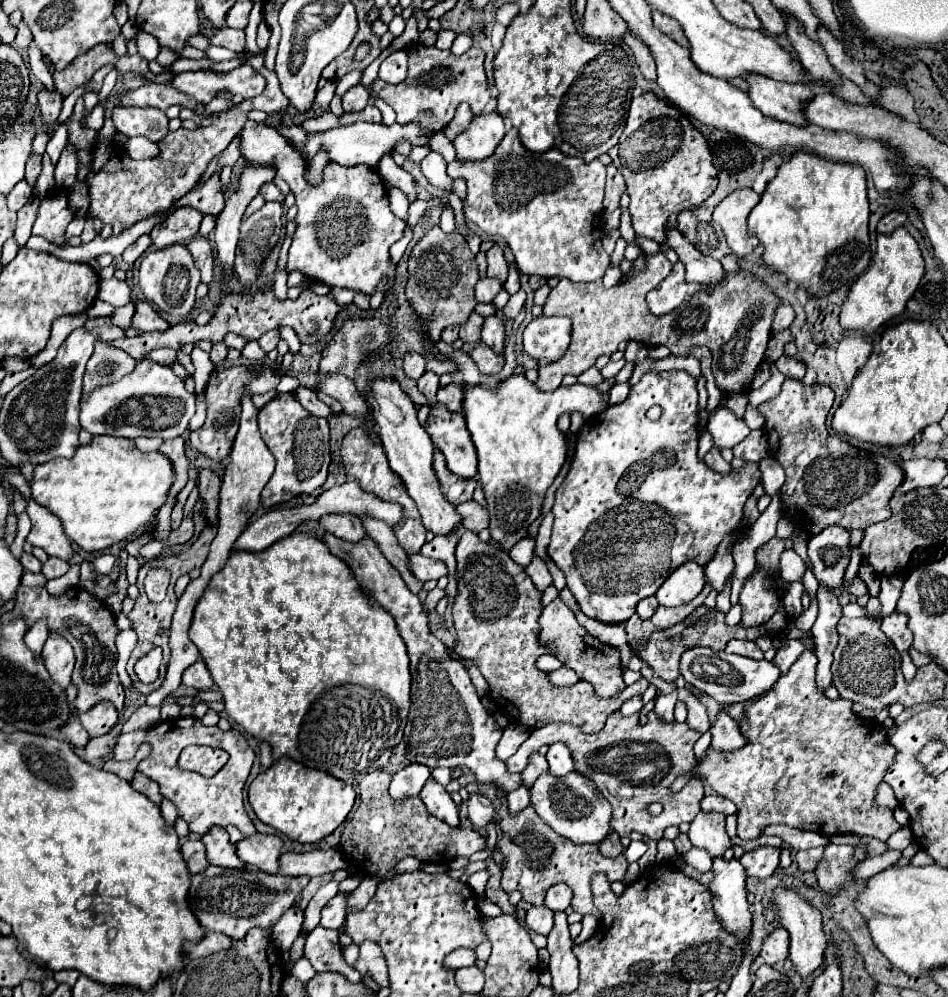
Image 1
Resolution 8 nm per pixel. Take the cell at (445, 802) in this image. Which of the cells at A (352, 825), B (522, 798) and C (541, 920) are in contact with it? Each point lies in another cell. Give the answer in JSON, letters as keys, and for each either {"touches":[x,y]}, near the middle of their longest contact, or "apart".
{"A":{"touches":[435,816]},"B":"apart","C":"apart"}

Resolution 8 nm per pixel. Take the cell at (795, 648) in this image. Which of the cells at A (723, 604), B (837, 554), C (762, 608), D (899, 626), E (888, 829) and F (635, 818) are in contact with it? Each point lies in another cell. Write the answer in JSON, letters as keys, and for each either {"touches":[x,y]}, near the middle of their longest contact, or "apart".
{"A":"apart","B":"apart","C":"apart","D":"apart","E":{"touches":[792,663]},"F":"apart"}

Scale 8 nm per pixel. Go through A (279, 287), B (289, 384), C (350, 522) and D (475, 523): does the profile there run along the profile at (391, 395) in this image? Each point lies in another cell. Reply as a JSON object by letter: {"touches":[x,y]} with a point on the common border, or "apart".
{"A":"apart","B":"apart","C":"apart","D":{"touches":[460,516]}}

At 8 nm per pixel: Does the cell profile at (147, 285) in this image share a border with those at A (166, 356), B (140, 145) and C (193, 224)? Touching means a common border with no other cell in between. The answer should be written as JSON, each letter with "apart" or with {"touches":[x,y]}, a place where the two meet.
{"A":"apart","B":"apart","C":{"touches":[171,245]}}

